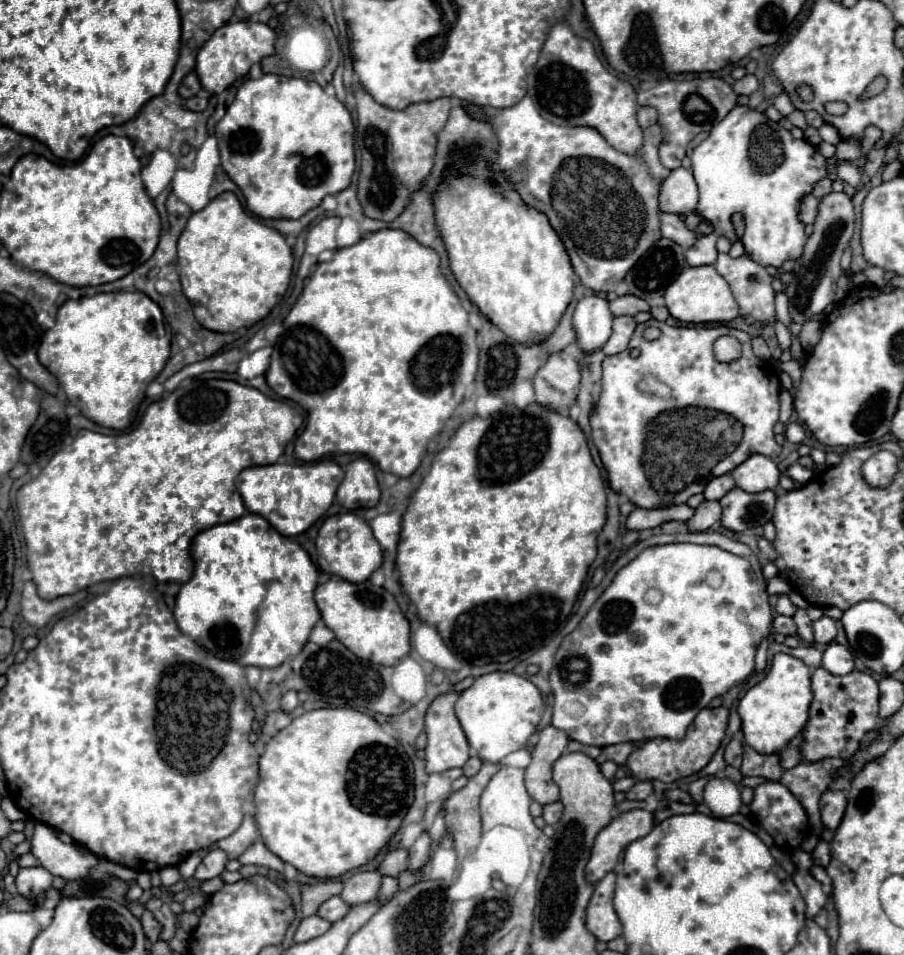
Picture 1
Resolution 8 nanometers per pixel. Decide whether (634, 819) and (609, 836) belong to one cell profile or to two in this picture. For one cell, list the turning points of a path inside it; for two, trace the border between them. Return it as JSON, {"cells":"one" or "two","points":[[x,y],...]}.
{"cells":"one","points":[[620,834]]}

